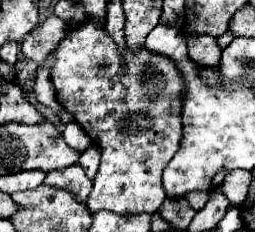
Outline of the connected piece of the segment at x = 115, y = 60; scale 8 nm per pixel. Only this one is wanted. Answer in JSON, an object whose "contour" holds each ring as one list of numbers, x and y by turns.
{"contour":[[86,20,76,30,70,30,66,34,66,38,60,42,56,62,52,66,52,82,54,82,54,88,56,88,58,102,74,116,74,122,92,138,92,142,102,152,100,168,98,168,98,174,94,178,92,192,88,196,88,210,90,212,110,210,110,212,116,212,116,214,122,214,122,216,132,216,132,214,140,214,140,212,150,212,150,214,156,212,166,198,166,192,162,188,162,170,172,160,172,156,176,154,178,144,182,140,182,116,180,114,182,114,182,100,184,100,184,94,186,94,186,82,184,82,184,74,180,74,180,70,176,70,176,62,172,62,172,58,164,58,162,54,148,54,148,50,144,50,144,46,140,46,140,50,136,50,136,52,128,50,128,46,126,46,124,54,120,54,120,50,116,50,116,42,112,42,112,38,108,38,108,32,104,30,104,26,98,24,96,20]]}

